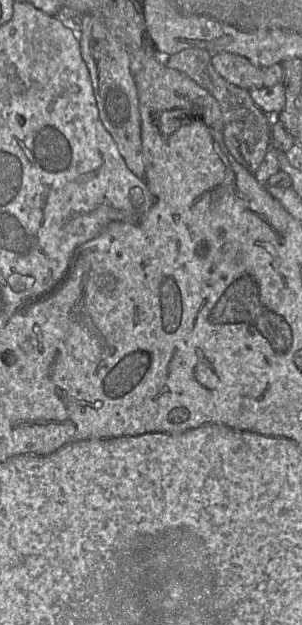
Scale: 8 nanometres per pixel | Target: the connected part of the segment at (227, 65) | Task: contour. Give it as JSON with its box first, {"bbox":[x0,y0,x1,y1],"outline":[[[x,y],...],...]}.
{"bbox":[211,52,264,90],"outline":[[[219,52],[212,56],[211,63],[221,77],[235,86],[247,90],[264,86],[264,69],[254,66],[243,56]]]}

